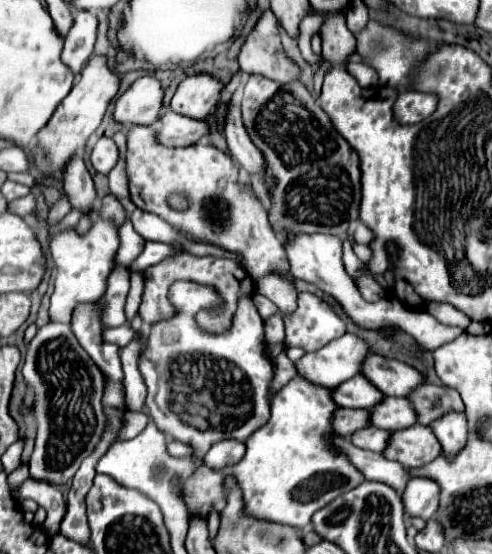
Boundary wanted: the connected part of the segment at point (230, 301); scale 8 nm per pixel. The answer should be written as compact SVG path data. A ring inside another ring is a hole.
M184 251L184 253L176 255L176 257L170 257L166 261L158 263L158 265L148 267L144 271L144 277L146 277L146 287L144 287L142 305L140 305L140 315L142 315L144 325L154 325L158 321L164 321L164 319L172 317L172 307L170 307L170 303L166 299L166 293L168 293L168 287L174 281L180 281L180 279L184 279L184 281L196 281L198 285L208 285L208 287L212 287L220 295L220 299L222 299L220 307L216 311L200 311L198 319L196 319L202 329L212 331L212 333L216 333L216 331L222 333L230 325L230 319L232 319L232 315L236 311L236 301L238 301L240 295L254 293L254 287L246 285L246 271L240 265L236 265L236 263L232 263L228 259L194 257L188 251ZM236 287L242 289L242 291L236 291Z

